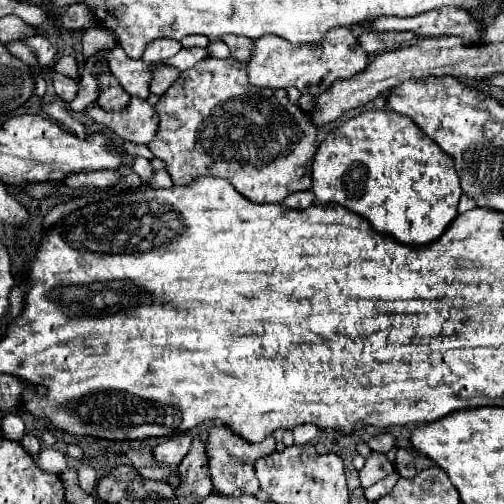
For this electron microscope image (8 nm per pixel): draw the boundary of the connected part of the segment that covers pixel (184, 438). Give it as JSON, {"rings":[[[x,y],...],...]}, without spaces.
{"rings":[[[178,434],[172,436],[168,440],[164,440],[162,444],[158,444],[154,448],[154,460],[160,464],[168,464],[168,466],[178,466],[182,462],[182,458],[188,454],[192,446],[192,438],[188,434]]]}

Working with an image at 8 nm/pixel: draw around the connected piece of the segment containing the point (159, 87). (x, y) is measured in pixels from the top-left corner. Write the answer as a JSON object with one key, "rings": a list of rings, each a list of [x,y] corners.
{"rings":[[[156,64],[152,68],[152,80],[150,80],[150,92],[152,94],[164,94],[164,90],[168,90],[168,86],[172,86],[172,82],[176,82],[176,78],[180,78],[180,70],[176,70],[174,66],[166,66],[166,64]]]}

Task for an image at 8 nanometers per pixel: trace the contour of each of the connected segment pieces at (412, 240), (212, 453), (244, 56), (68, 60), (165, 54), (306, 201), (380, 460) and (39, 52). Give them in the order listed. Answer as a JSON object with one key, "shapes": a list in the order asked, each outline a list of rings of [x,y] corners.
{"shapes":[[[[370,110],[344,124],[326,136],[318,146],[312,164],[312,192],[316,190],[318,204],[338,204],[364,218],[376,232],[390,234],[400,244],[424,246],[440,238],[448,224],[458,216],[458,200],[462,194],[460,178],[454,162],[440,150],[408,116],[392,110]]],[[[212,426],[206,438],[206,454],[208,454],[208,470],[212,478],[212,492],[220,496],[256,496],[260,492],[260,484],[254,476],[254,462],[266,454],[272,454],[276,448],[274,436],[264,438],[264,442],[250,444],[240,436],[232,434],[226,426]]],[[[224,36],[222,42],[228,44],[232,58],[238,58],[240,62],[248,62],[250,50],[252,50],[252,40],[250,38],[244,38],[244,36]]],[[[63,56],[58,60],[56,63],[56,71],[71,79],[76,79],[80,76],[78,72],[78,63],[70,56]]],[[[158,38],[156,42],[150,42],[148,44],[148,50],[144,52],[144,58],[146,62],[162,62],[166,58],[172,58],[180,52],[180,42],[172,42],[172,40],[164,40],[164,38]]],[[[310,190],[308,192],[296,192],[296,194],[290,194],[282,204],[288,208],[300,208],[302,210],[302,208],[308,208],[314,204],[314,194]]],[[[372,452],[372,456],[366,460],[364,468],[360,470],[360,486],[368,488],[392,472],[394,472],[394,464],[388,462],[384,454]]],[[[34,36],[34,38],[24,40],[24,44],[30,46],[36,52],[36,56],[38,56],[38,60],[40,60],[42,66],[52,64],[54,54],[56,54],[56,48],[50,44],[50,40],[46,40],[44,36]]]]}

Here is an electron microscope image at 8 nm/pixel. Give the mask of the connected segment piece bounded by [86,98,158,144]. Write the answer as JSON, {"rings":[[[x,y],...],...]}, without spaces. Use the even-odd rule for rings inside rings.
{"rings":[[[132,98],[122,112],[106,112],[94,104],[90,104],[86,112],[94,122],[116,132],[122,140],[134,144],[148,144],[156,136],[158,114],[146,100]]]}

